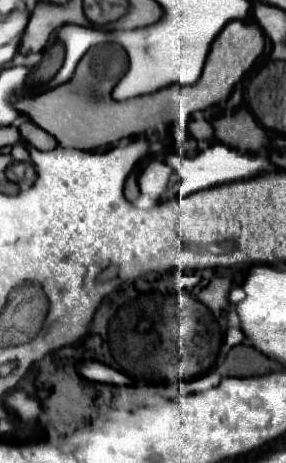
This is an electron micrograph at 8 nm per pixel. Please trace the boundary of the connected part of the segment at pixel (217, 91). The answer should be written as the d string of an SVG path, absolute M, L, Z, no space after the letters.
M239 20L229 22L221 30L221 34L215 38L215 42L211 46L211 52L207 56L207 62L205 62L203 74L197 80L197 84L183 88L183 90L187 90L187 120L193 112L205 110L213 104L219 104L219 102L227 100L233 86L255 64L255 60L261 56L263 48L265 48L265 38L263 38L263 32L257 24L245 24L245 22L239 22Z

